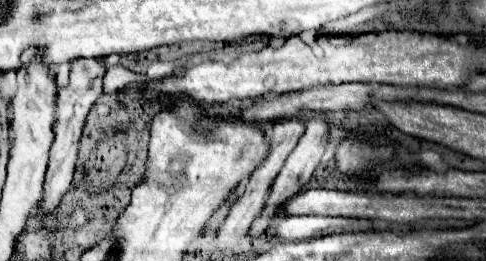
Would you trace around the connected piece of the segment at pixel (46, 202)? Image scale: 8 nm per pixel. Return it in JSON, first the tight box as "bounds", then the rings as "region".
{"bounds":[39,60,105,216],"region":[[[75,60],[71,68],[71,80],[69,84],[59,92],[57,96],[57,112],[55,112],[55,140],[51,144],[49,152],[49,164],[47,164],[47,174],[45,174],[45,184],[43,184],[43,198],[39,202],[39,216],[51,216],[53,210],[59,206],[63,194],[71,186],[71,178],[75,172],[75,162],[77,162],[77,146],[81,138],[81,128],[85,124],[85,118],[95,104],[95,100],[103,94],[103,74],[105,68],[97,60]]]}

